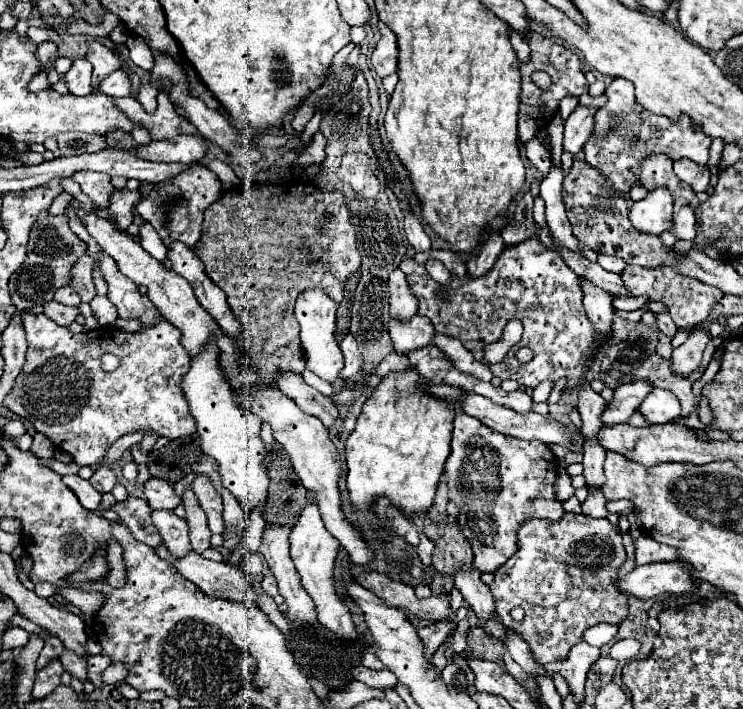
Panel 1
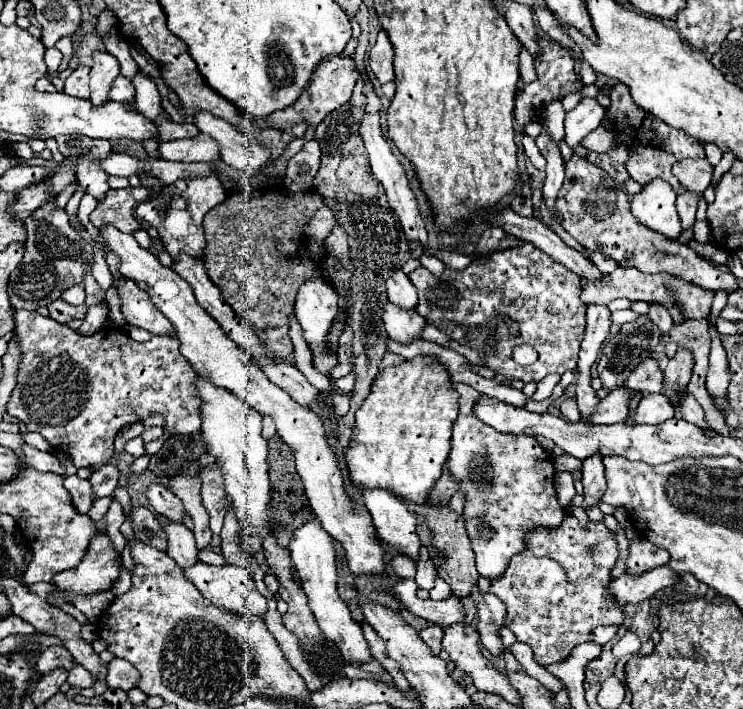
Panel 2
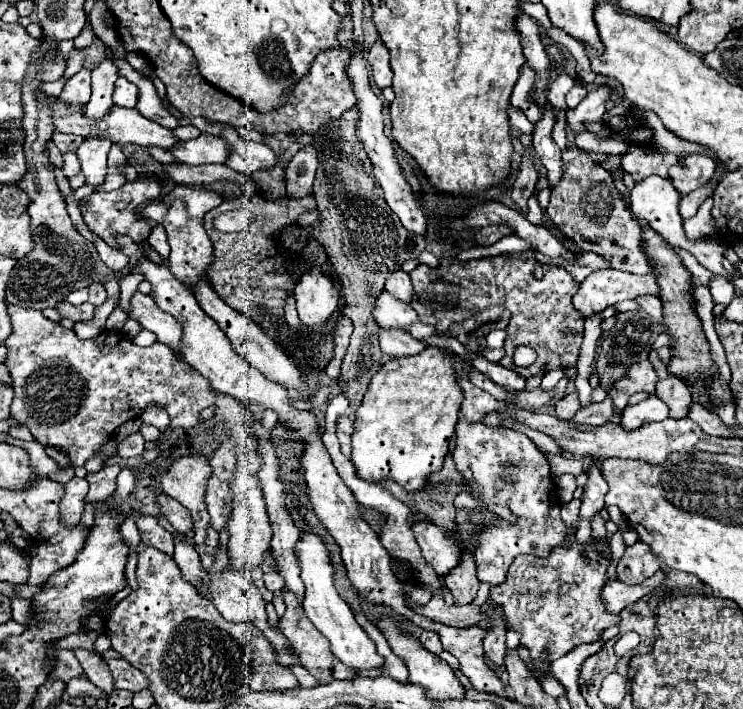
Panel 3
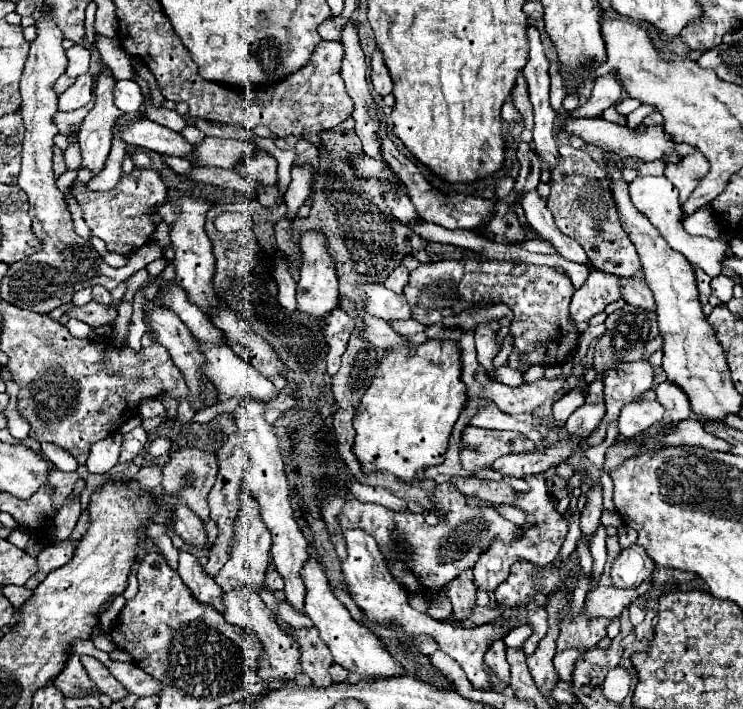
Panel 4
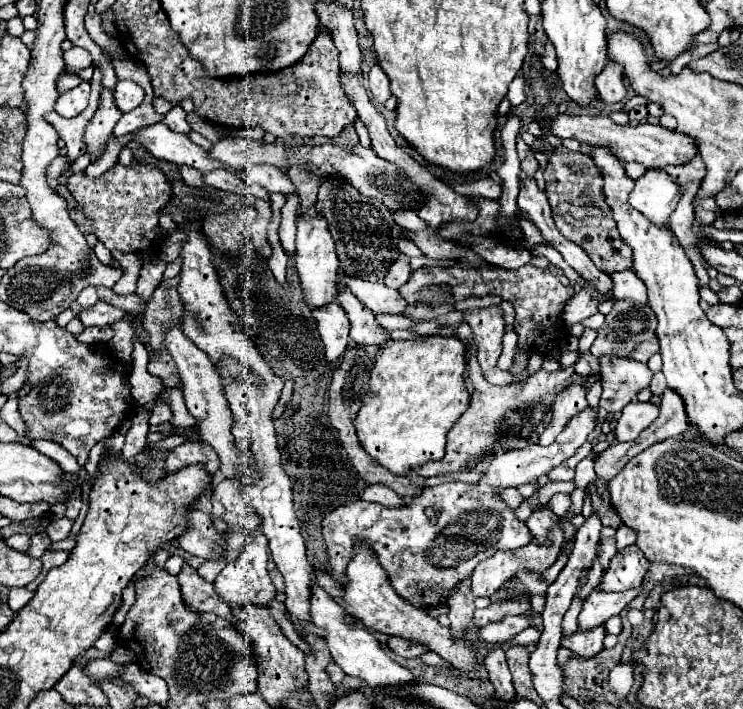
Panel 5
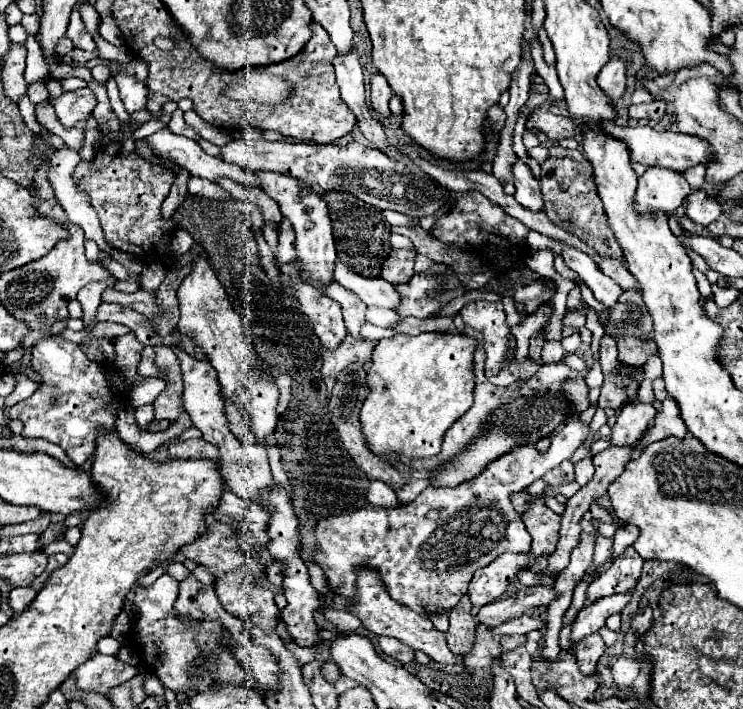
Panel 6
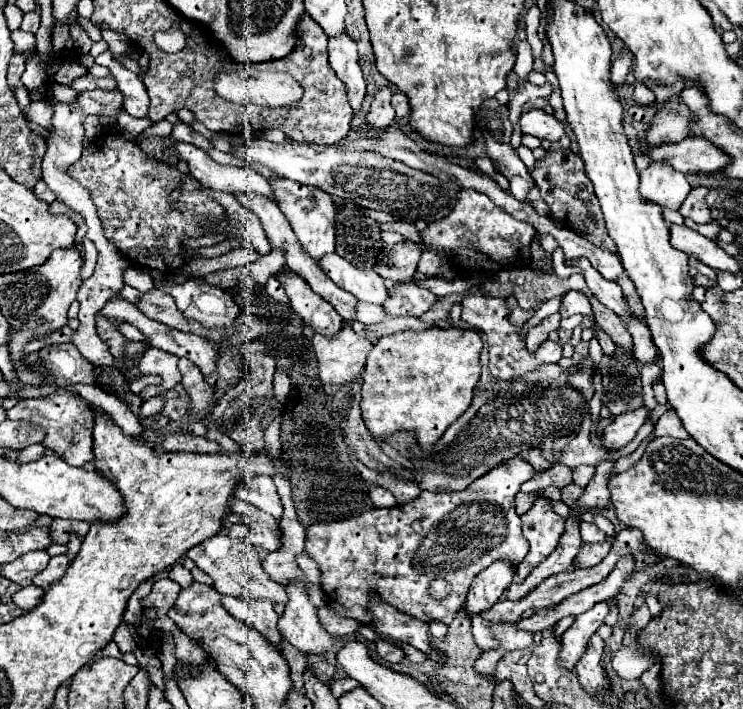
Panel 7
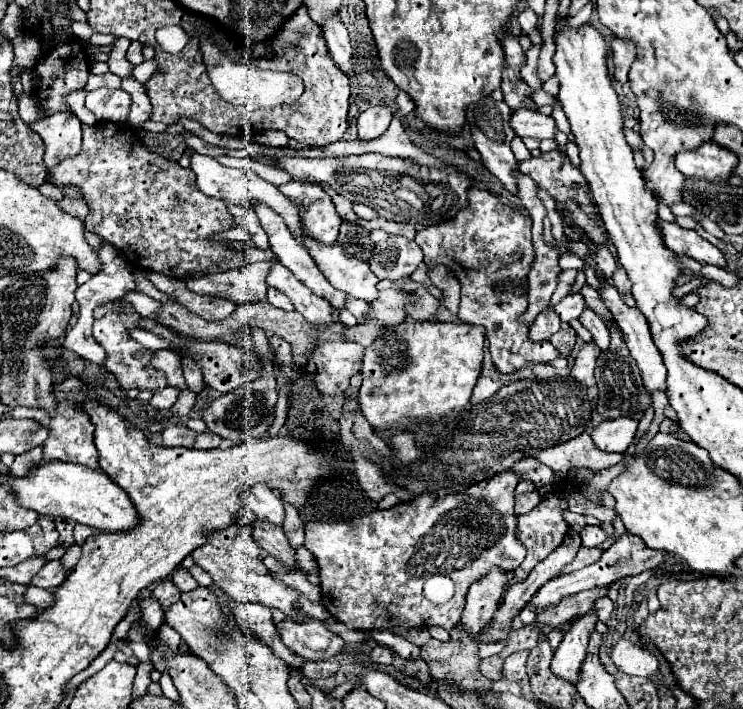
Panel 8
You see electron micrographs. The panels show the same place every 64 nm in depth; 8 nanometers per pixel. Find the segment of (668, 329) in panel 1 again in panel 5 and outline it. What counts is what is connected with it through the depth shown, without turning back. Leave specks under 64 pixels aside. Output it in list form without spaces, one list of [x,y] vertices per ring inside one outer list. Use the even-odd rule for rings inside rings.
[[[616,272],[612,274],[612,282],[614,282],[614,298],[630,298],[638,304],[648,304],[648,294],[644,288],[644,282],[640,282],[640,278],[630,272]]]

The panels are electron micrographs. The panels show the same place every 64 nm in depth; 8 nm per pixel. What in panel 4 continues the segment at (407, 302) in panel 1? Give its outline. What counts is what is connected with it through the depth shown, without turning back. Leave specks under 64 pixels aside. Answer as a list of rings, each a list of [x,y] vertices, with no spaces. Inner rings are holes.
[[[398,266],[388,278],[386,278],[386,282],[384,282],[384,286],[386,288],[390,288],[392,292],[396,292],[396,294],[404,294],[404,286],[408,284],[408,270],[404,268],[404,266]]]

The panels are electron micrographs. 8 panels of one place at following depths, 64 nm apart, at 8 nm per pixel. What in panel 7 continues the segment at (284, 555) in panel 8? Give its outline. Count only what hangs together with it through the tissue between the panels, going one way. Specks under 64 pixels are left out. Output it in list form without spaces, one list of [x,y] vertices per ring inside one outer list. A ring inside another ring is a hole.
[[[232,496],[228,500],[228,508],[230,512],[244,514],[246,526],[250,528],[248,542],[252,542],[256,548],[264,548],[270,552],[280,548],[280,526],[272,516],[268,516],[266,512],[260,512],[258,508],[252,508],[252,504],[240,500],[238,496]]]

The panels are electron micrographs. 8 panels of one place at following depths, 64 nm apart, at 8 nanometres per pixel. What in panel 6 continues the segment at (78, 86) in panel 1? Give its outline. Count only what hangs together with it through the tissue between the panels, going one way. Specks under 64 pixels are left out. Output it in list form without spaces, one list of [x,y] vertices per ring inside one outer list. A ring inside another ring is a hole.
[[[80,88],[74,92],[64,92],[54,100],[56,116],[64,126],[74,126],[78,120],[86,118],[96,106],[96,98],[90,88]]]

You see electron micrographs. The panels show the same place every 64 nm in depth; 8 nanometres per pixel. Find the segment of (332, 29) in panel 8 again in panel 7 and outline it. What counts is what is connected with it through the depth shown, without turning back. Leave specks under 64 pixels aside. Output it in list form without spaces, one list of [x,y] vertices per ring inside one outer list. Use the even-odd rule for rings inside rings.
[[[346,34],[330,38],[330,66],[336,76],[344,82],[348,104],[354,112],[362,110],[362,100],[366,94],[366,82],[362,78],[362,68],[358,64],[356,42],[352,42]]]

